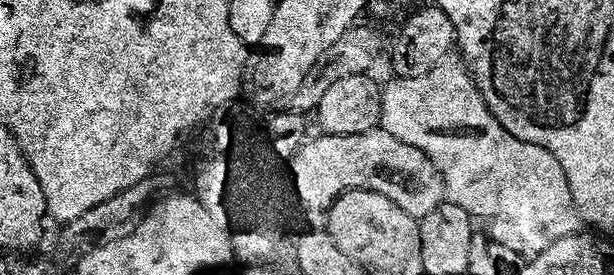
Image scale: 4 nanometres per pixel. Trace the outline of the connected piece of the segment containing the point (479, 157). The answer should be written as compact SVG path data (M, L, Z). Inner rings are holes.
M442 67L432 79L425 82L430 84L422 83L417 78L400 81L401 88L395 89L393 97L390 95L387 100L387 111L383 117L387 131L395 138L423 150L433 159L433 165L445 180L448 199L463 206L463 210L467 210L470 216L489 216L515 222L530 253L539 253L557 239L576 233L579 217L559 162L547 150L512 136L493 117L493 111L485 104L481 91L472 79L462 69L461 73L459 69L449 67Z

